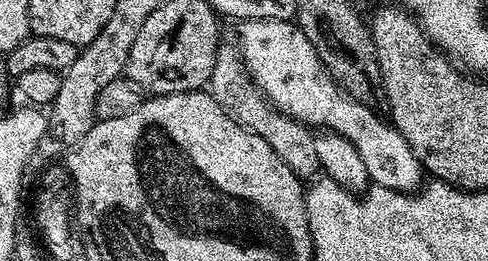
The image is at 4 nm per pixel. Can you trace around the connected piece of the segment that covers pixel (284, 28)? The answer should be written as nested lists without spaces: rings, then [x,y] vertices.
[[[260,19],[243,21],[237,28],[236,44],[246,70],[280,112],[315,130],[344,135],[344,139],[360,151],[360,159],[364,159],[373,184],[399,193],[417,192],[422,188],[424,170],[412,147],[408,147],[408,139],[404,139],[385,116],[377,117],[371,106],[362,105],[338,88],[300,26],[293,20]]]

